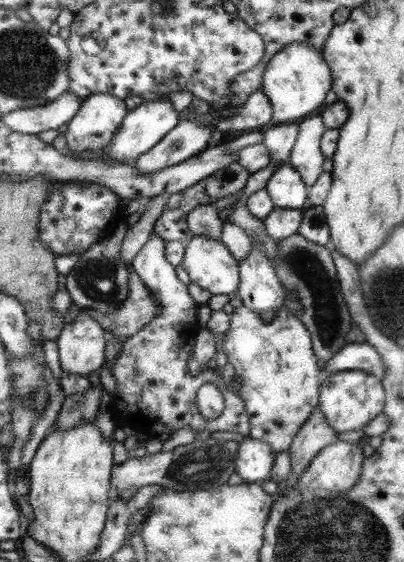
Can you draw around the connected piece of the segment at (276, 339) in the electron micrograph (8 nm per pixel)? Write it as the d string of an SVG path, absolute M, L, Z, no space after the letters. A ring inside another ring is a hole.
M242 306L234 309L230 315L230 329L224 339L224 348L227 361L235 367L235 375L238 376L241 386L237 395L245 402L246 413L251 418L251 425L248 437L260 441L269 442L275 452L289 451L292 447L297 433L304 427L306 421L313 415L318 407L318 379L317 355L312 351L312 335L308 327L301 319L289 312L289 309L282 307L278 316L272 322L266 322L261 315L257 315L252 309Z

